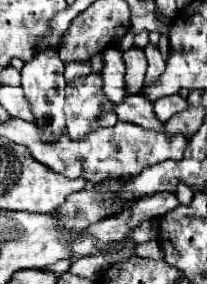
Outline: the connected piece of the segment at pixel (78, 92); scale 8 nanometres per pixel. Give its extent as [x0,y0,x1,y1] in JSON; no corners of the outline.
[65,72,117,138]

